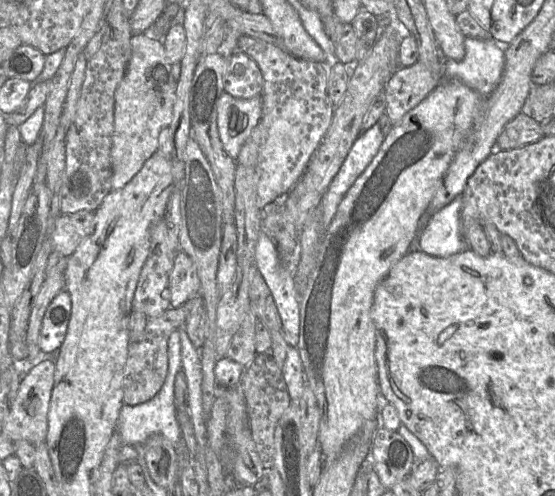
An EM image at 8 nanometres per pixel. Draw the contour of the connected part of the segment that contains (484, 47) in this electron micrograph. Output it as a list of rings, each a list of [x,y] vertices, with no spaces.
[[[466,38],[464,58],[461,61],[448,59],[446,74],[486,98],[500,83],[504,65],[504,46],[492,38]]]

